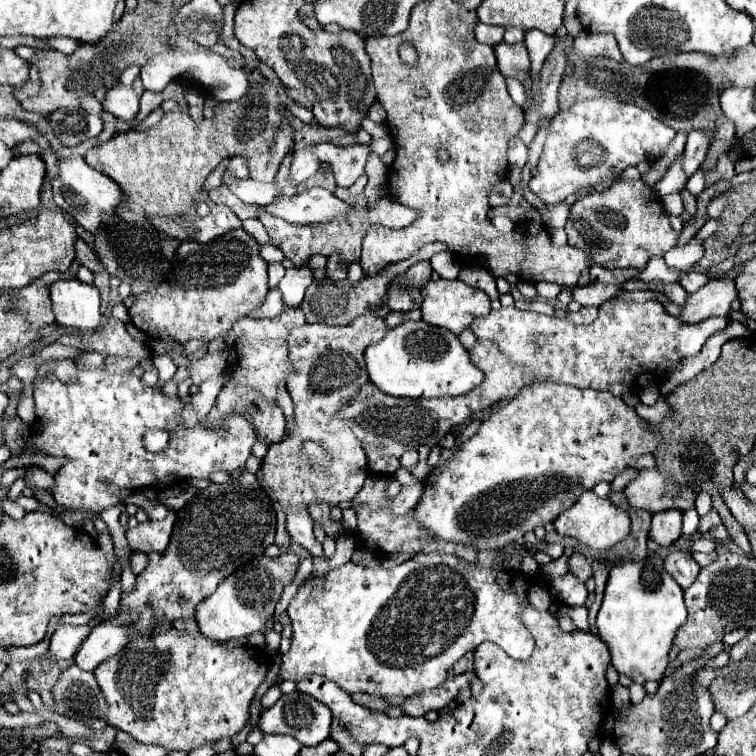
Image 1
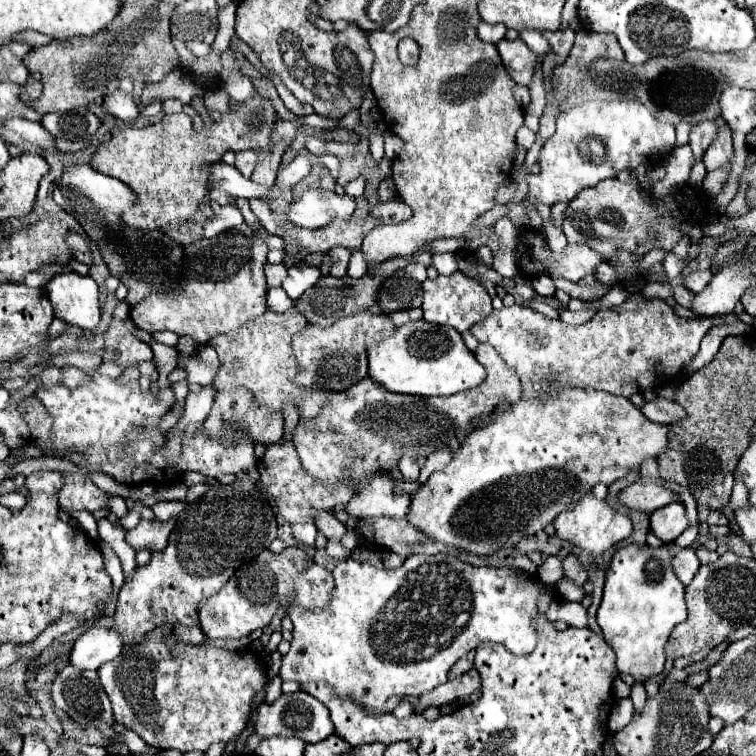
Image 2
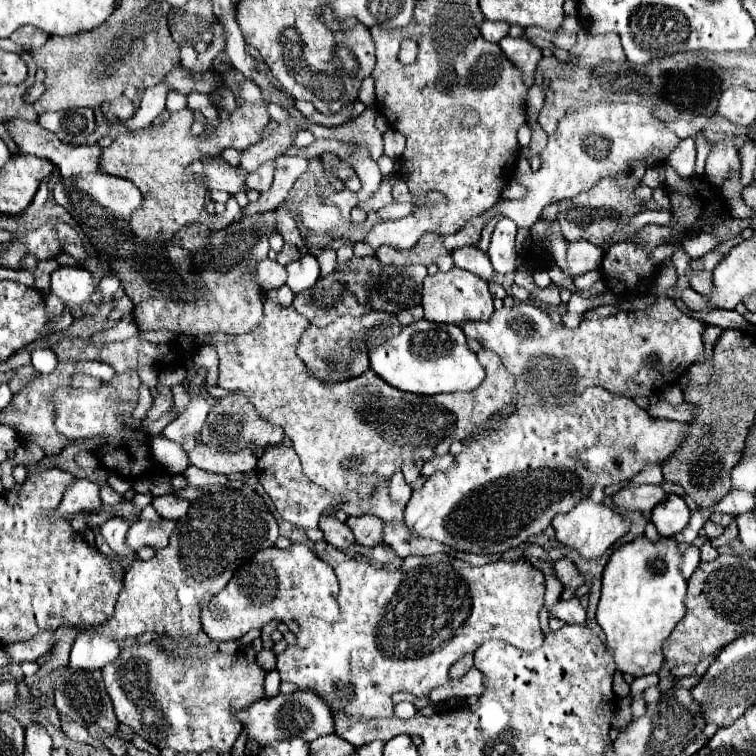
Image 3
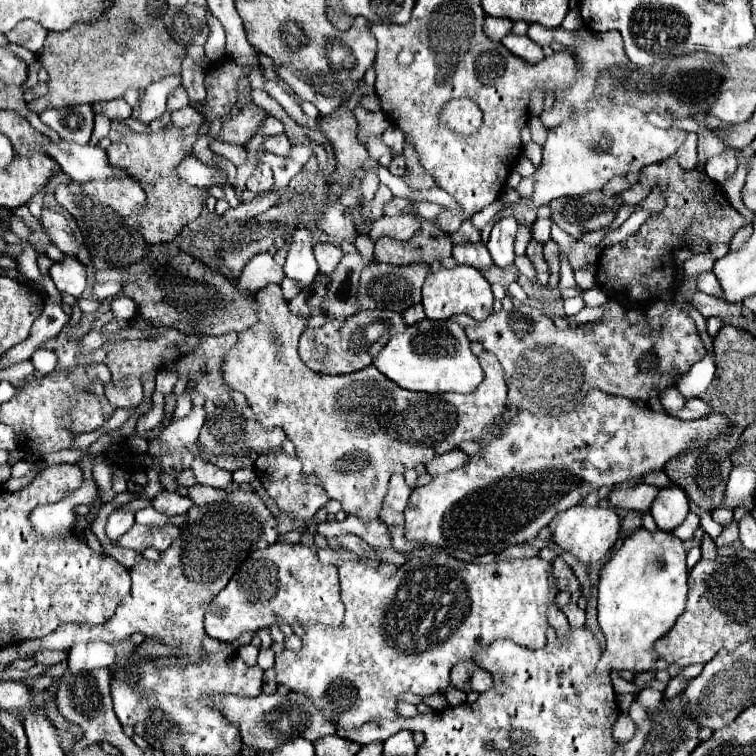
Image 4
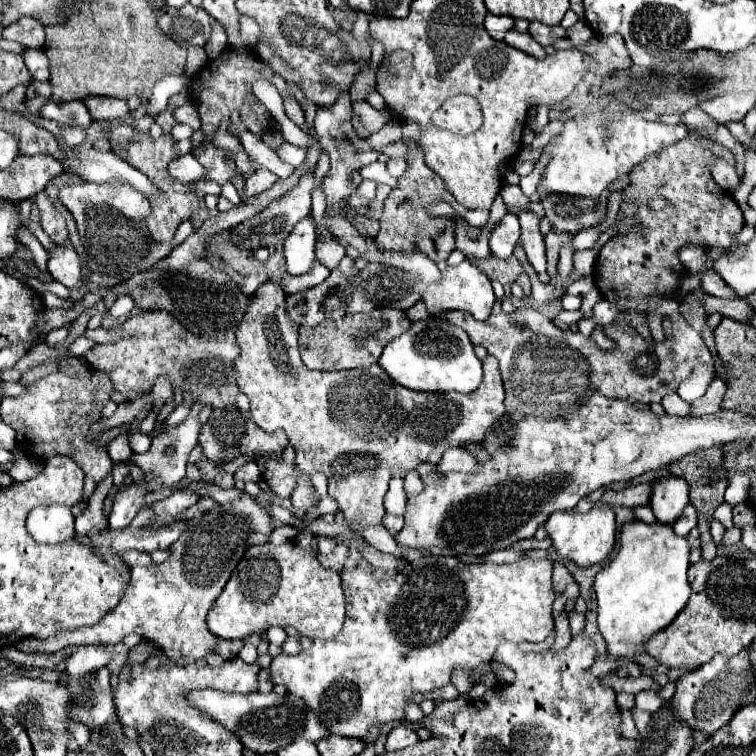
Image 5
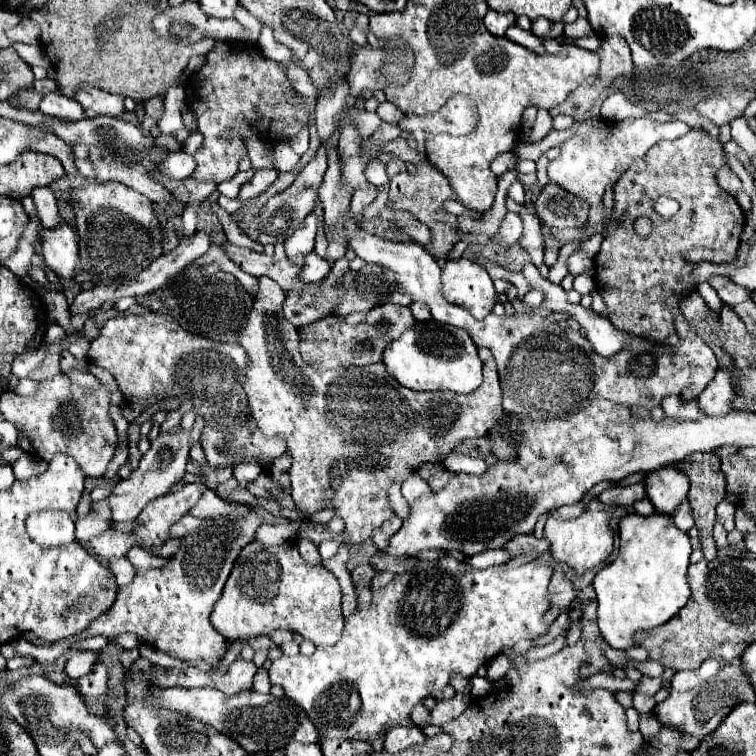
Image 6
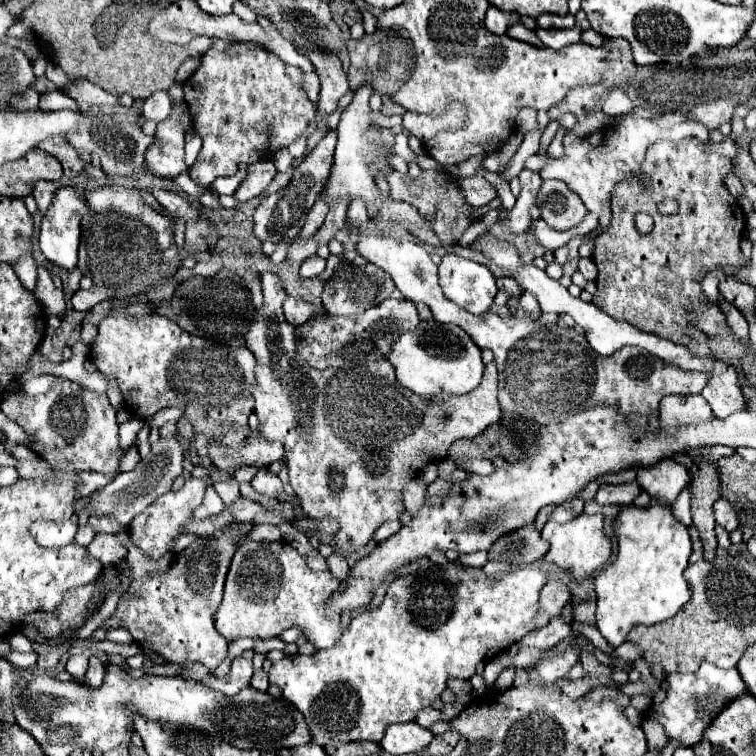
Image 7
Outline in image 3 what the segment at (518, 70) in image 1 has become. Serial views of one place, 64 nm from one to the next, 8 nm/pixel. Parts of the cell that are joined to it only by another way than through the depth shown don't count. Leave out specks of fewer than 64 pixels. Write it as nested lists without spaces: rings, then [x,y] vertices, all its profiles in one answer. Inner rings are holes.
[[[504,36],[498,44],[504,50],[504,54],[508,56],[508,60],[512,60],[512,64],[516,68],[520,68],[526,85],[531,87],[534,84],[534,72],[538,62],[540,62],[540,58],[542,58],[542,52],[538,48],[534,48],[524,38]]]

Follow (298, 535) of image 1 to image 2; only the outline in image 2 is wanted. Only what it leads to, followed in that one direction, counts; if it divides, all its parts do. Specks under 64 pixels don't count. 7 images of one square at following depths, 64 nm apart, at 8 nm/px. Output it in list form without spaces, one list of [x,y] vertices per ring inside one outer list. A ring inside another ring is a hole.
[[[306,522],[298,528],[298,538],[304,546],[314,546],[314,540],[316,540],[316,526],[312,522]]]

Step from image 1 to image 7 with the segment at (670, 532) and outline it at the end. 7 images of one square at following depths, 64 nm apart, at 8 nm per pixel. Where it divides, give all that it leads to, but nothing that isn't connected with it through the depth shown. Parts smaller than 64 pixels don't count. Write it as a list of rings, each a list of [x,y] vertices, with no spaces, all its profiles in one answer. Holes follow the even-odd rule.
[[[662,460],[652,468],[638,468],[638,484],[652,500],[670,506],[690,484],[690,474],[676,460]]]

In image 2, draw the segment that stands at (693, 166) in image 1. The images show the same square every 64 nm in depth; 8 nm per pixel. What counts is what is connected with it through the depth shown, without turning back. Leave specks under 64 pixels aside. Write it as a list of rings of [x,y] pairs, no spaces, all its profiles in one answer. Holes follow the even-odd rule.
[[[718,118],[716,122],[702,122],[702,124],[696,124],[692,128],[692,134],[690,134],[690,148],[692,148],[692,164],[696,164],[698,160],[702,160],[706,148],[712,144],[714,136],[716,136],[716,124],[718,122],[724,122],[722,118]]]

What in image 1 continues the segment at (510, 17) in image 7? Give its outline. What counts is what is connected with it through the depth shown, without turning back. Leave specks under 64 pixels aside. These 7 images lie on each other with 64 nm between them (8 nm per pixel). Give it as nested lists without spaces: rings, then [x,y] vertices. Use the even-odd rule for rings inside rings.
[[[478,22],[476,28],[474,28],[474,36],[480,44],[488,44],[488,46],[496,46],[502,42],[502,36],[504,36],[504,28],[500,26],[488,26],[488,24],[482,24]]]

